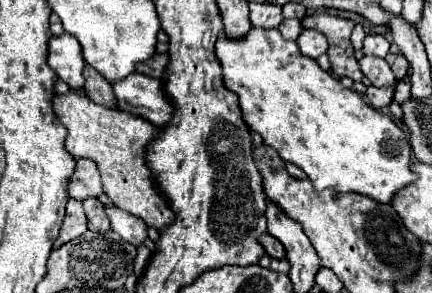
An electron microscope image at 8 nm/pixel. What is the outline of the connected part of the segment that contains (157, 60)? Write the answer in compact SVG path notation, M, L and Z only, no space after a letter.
M156 54L154 58L148 58L146 62L136 64L136 68L138 68L138 72L142 72L142 74L154 76L154 78L162 78L166 64L168 64L168 56L166 56L166 54Z

